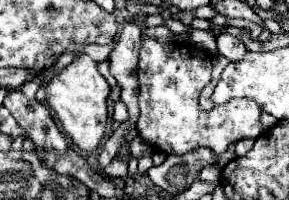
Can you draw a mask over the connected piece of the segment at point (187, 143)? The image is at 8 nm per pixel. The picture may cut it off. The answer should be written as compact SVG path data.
M142 39L142 49L140 49L140 61L138 61L138 81L140 81L140 93L138 93L138 103L140 103L140 117L136 123L136 129L140 137L150 143L156 151L162 151L166 155L170 153L188 153L198 147L210 147L214 153L224 153L232 141L238 139L256 139L264 133L264 127L260 123L260 113L262 109L258 105L252 105L252 101L236 99L230 101L228 105L218 105L210 113L202 111L198 107L198 97L204 85L210 81L212 73L212 61L208 55L192 49L190 53L182 53L174 43L160 43L156 39Z

